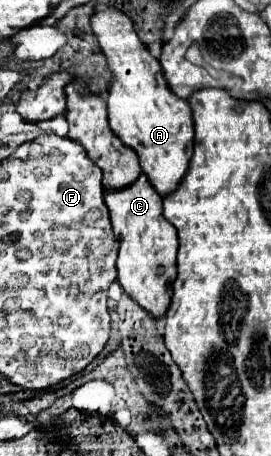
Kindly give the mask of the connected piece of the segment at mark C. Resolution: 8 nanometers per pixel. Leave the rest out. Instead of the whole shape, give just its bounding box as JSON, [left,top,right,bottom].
[105,173,177,317]

